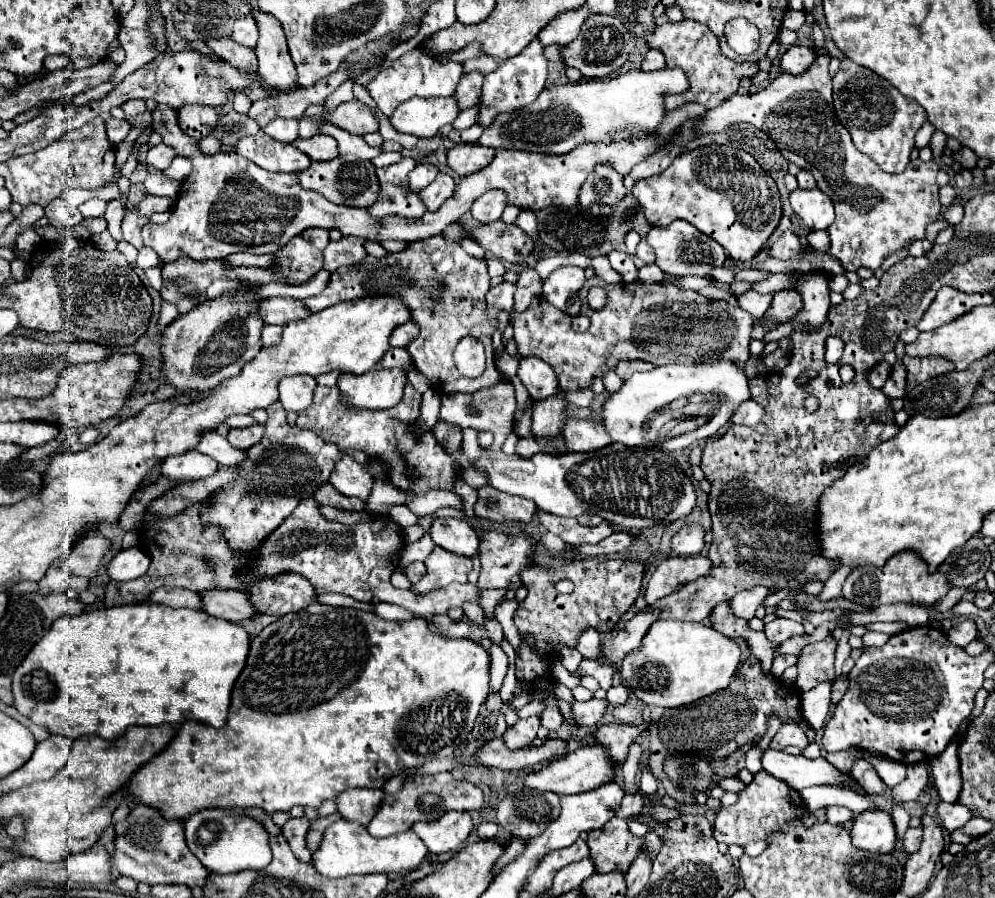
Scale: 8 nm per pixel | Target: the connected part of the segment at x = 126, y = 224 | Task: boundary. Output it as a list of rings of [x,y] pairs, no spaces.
[[[127,207],[121,229],[123,229],[125,241],[129,241],[129,243],[131,243],[133,247],[137,247],[137,249],[143,247],[139,233],[141,233],[141,227],[143,227],[145,223],[147,223],[147,217],[139,217],[137,211],[135,211],[135,207]]]

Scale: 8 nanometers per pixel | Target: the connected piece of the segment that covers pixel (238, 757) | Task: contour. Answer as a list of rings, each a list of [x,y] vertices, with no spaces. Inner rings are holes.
[[[313,603],[305,607],[305,611],[279,617],[275,623],[267,625],[257,637],[251,639],[247,665],[233,687],[229,721],[223,729],[213,729],[199,721],[183,723],[179,733],[167,743],[165,751],[155,755],[149,763],[145,763],[145,767],[141,767],[133,775],[125,797],[121,799],[115,797],[113,801],[117,805],[123,801],[143,803],[143,805],[157,807],[167,819],[187,819],[189,815],[209,807],[231,807],[231,809],[261,807],[267,813],[289,811],[293,805],[319,807],[325,799],[335,799],[345,789],[353,789],[353,787],[377,789],[385,779],[399,775],[407,767],[419,767],[431,759],[453,757],[459,745],[463,745],[469,739],[473,725],[481,713],[481,707],[489,697],[489,691],[491,691],[489,667],[491,667],[491,657],[485,647],[481,647],[471,639],[447,639],[445,635],[441,635],[441,631],[433,631],[423,617],[415,617],[411,621],[385,621],[373,615],[371,611],[363,611],[363,609]]]

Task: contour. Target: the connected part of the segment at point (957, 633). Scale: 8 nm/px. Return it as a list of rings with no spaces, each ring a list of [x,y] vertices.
[[[967,619],[967,621],[951,627],[949,631],[945,631],[945,635],[947,635],[949,643],[953,643],[957,647],[965,647],[965,645],[969,645],[977,637],[977,625]]]

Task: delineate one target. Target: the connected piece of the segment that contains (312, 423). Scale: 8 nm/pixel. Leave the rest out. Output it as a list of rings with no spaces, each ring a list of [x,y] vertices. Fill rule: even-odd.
[[[411,383],[405,385],[401,403],[389,411],[349,411],[349,407],[341,403],[339,387],[317,387],[311,407],[299,413],[297,427],[313,431],[327,443],[333,443],[341,449],[359,449],[369,457],[387,461],[391,483],[403,491],[413,489],[413,493],[425,495],[431,489],[451,489],[455,477],[459,475],[459,469],[453,465],[451,457],[443,451],[431,431],[427,431],[421,439],[413,437],[413,423],[419,417],[419,411],[421,393],[415,391]],[[409,457],[411,463],[403,463],[403,459]]]

